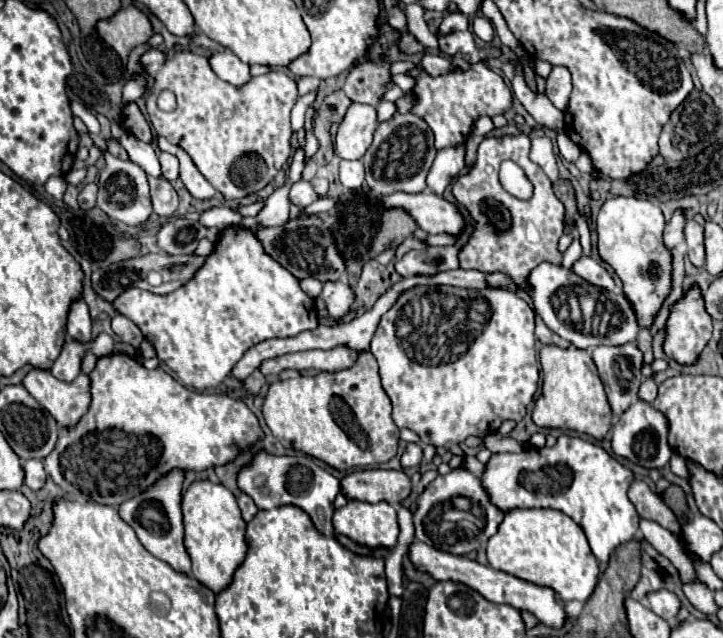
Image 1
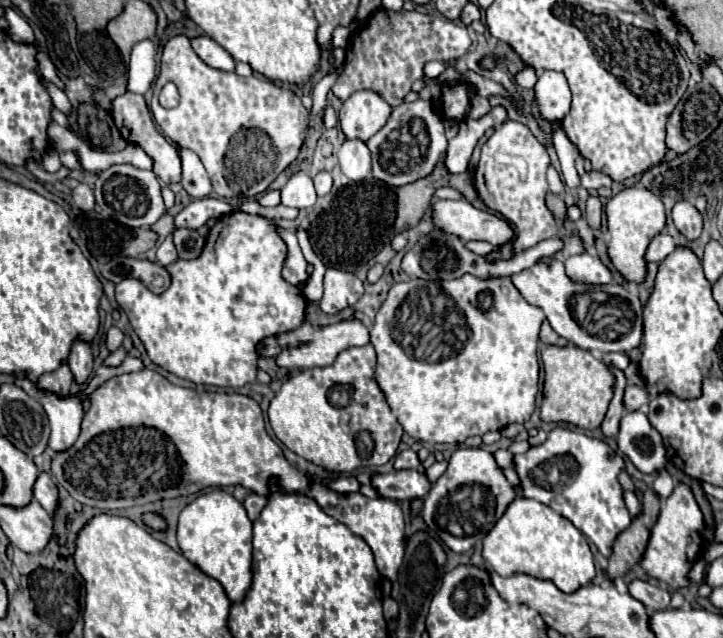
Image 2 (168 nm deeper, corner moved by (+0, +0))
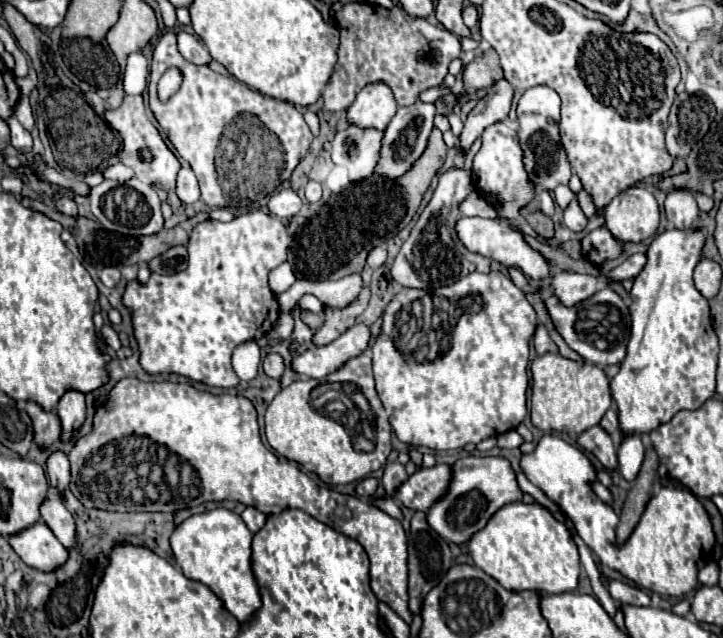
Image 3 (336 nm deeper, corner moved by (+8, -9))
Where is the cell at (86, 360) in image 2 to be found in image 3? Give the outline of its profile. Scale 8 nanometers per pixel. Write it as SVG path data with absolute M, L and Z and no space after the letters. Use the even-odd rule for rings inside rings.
M68 389L68 393L64 393L64 397L60 397L56 413L62 421L62 441L70 439L74 429L78 429L84 423L86 417L86 405L84 405L84 395L80 391Z

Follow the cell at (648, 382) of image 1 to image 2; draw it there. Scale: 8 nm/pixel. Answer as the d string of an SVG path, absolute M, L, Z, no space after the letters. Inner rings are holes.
M626 386L626 390L624 390L624 410L634 412L642 404L648 404L648 400L650 400L650 396L644 392L642 386Z

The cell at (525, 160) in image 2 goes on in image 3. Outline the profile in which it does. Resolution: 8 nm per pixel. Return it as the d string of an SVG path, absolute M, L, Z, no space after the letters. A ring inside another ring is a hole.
M502 121L484 129L482 147L474 157L472 175L474 175L478 193L494 205L498 217L508 221L518 221L520 209L526 207L536 195L536 185L528 177L528 171L524 169L524 151L520 149L518 135L516 131L506 127L506 123Z

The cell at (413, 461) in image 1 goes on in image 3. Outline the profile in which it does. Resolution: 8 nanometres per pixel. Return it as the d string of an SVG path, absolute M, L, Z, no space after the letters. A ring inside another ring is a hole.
M394 461L394 463L388 463L388 465L384 467L382 485L384 485L384 489L386 489L388 495L392 495L392 493L398 489L398 485L402 485L406 479L408 479L408 473L406 473L406 469L404 469L402 463Z

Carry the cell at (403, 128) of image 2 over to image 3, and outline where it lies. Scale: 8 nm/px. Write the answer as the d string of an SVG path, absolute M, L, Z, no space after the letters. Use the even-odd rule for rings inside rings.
M414 103L408 107L400 107L384 131L384 141L380 145L380 161L376 163L376 175L390 181L402 177L414 165L414 161L420 159L420 153L424 153L430 131L434 127L432 119L434 119L432 103Z

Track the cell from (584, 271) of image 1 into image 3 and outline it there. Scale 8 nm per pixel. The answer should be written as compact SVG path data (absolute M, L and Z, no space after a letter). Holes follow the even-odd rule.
M570 271L556 273L554 279L552 279L552 287L554 287L556 297L560 297L560 301L566 307L572 307L578 301L584 301L584 299L588 299L590 295L594 295L598 291L596 277L570 273Z

